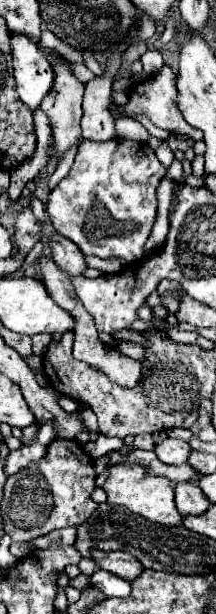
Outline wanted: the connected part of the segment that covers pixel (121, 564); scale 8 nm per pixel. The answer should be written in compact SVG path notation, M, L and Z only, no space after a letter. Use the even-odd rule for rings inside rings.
M98 550L98 552L94 552L94 562L100 568L110 570L112 574L118 574L120 578L124 578L128 582L134 582L144 572L144 566L140 564L140 560L122 550L118 550L118 552Z

